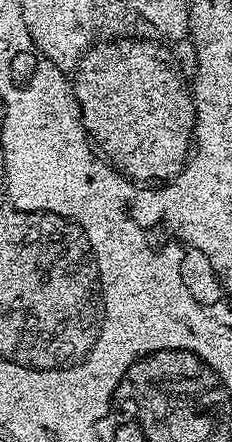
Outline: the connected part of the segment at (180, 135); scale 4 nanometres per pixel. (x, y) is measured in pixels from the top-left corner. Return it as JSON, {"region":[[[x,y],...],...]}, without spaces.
{"region":[[[119,39],[114,42],[116,45],[96,44],[87,50],[73,73],[75,101],[88,138],[102,150],[114,168],[136,183],[166,183],[185,168],[193,149],[193,93],[188,82],[187,85],[183,82],[178,67],[171,62],[170,51],[162,49],[158,40],[131,40]]]}

